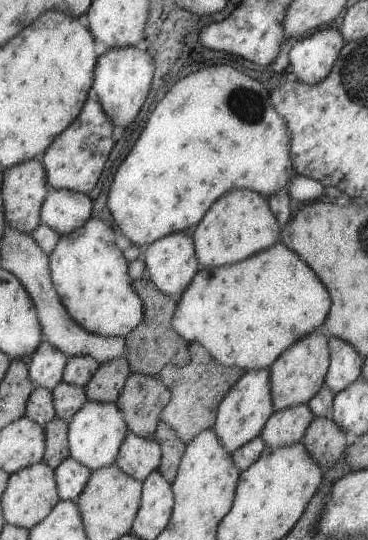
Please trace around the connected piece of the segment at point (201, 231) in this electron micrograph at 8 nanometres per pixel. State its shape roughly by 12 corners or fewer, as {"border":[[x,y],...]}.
{"border":[[224,192],[190,230],[199,268],[280,238],[268,200]]}

